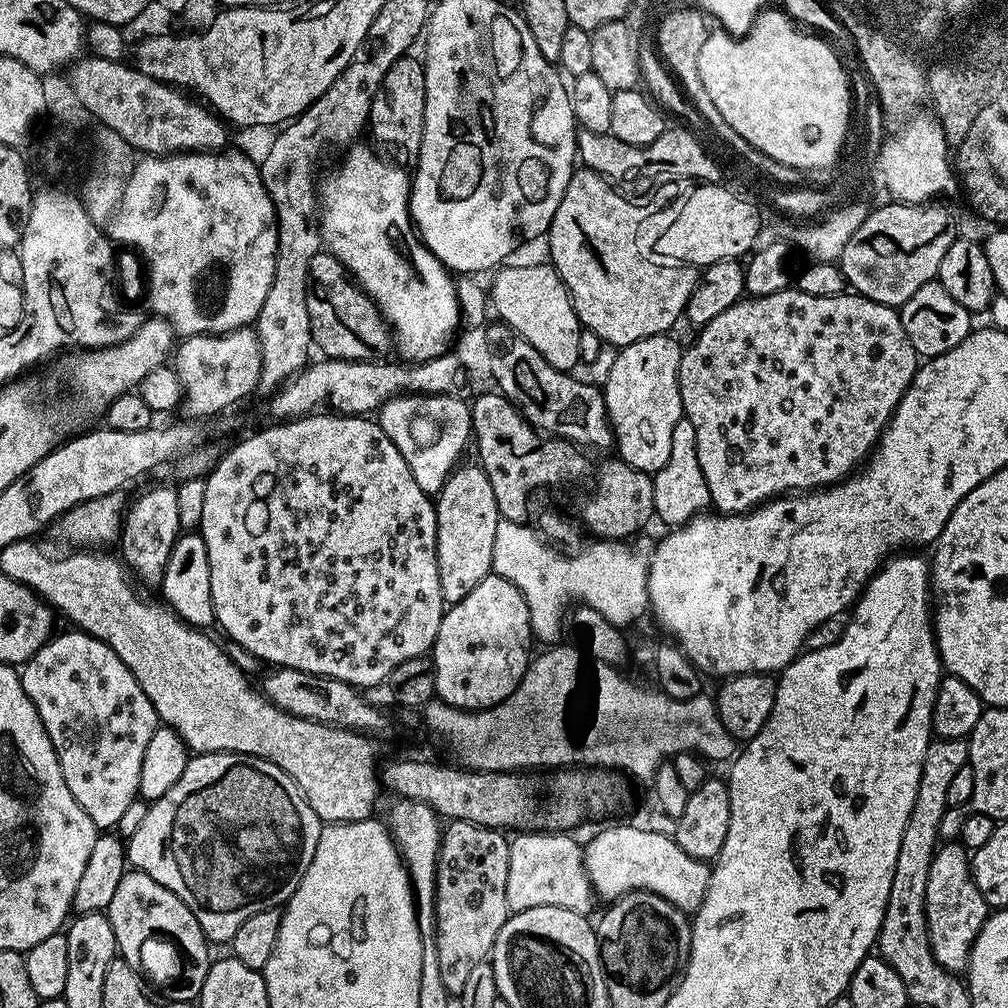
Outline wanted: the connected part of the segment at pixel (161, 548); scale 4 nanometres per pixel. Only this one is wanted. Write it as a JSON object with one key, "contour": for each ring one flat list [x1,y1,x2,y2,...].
{"contour":[[160,484,157,488,146,489,133,504,131,501,127,505,124,527,120,529,118,552,130,569,131,575,141,585,144,583,158,586,162,582,162,574,170,558,170,550,177,536,182,532,178,496,179,491,175,487,167,488,166,485]]}

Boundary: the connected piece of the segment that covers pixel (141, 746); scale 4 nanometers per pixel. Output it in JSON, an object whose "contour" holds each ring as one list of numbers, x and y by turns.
{"contour":[[71,631,61,636,60,633,53,635,42,645,23,665,20,681,22,690,26,690,30,702,34,702,38,710,38,718,42,718,42,726,46,726,62,778,66,778,74,802,90,814,90,822,94,822,97,829,112,830,119,825,130,802,140,796,138,778,142,774,142,754,146,754,146,746,158,726,158,717,150,698,146,698,142,686,138,686,138,678,130,674,126,662,122,662,106,642,89,636,87,632]]}

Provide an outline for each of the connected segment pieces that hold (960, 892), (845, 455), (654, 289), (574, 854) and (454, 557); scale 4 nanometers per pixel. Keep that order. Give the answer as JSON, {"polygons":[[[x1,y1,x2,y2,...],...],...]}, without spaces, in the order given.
{"polygons":[[[944,842,937,847,930,862,930,878,926,878,924,909,934,958,947,972,963,973,967,969,974,942,990,915,986,898,982,898,982,890,978,890,972,877,969,849,963,844]],[[793,286,778,294,742,298,697,332,700,333,696,341,689,348,687,345,680,357,680,397,684,407,683,419,694,422,694,434,698,438,698,466,702,466,702,474,706,478,711,507,720,514,749,512,751,508,759,508,761,504,785,494,799,494,848,479,879,444,888,419,894,414,918,367,914,346,910,346,910,338,906,338,906,330,902,330,899,311,855,294,817,298,815,294,806,294]],[[577,167,566,186,566,194,562,194,558,210,554,210,546,241,548,240,548,252,552,255,550,263,572,295,572,305,581,325,598,334,603,343,615,344,617,348,622,349,642,338,662,336,673,331,672,327,685,315,690,294,694,294,698,272,695,267,683,262,655,264,647,255,641,254,640,282,634,282,632,262,616,262,616,202,621,193,612,187,613,185,594,169]],[[524,830,511,837,508,849,510,870,506,874,506,902,509,913,534,906,562,906,581,914,591,913,594,893,584,869,584,849,572,834]],[[461,463,448,475,448,481,435,497,436,506,436,557,438,558,438,586,442,586,445,605,456,604,482,578,492,572,494,530,502,519,498,502,494,502,494,489,479,463]]]}

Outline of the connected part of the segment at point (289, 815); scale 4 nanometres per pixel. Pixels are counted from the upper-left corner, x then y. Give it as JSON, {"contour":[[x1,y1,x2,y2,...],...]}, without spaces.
{"contour":[[201,752,189,759,186,770,182,770,182,778,178,778,178,782,174,782,174,786,170,786,170,790,166,790,162,798,149,803,142,826,138,826,138,830,134,830,134,834,127,837,126,860,135,871,145,872,147,876,154,878,154,882,166,886,166,890,182,898,182,902,186,902,186,906,198,918,198,926,202,926,205,936,213,945,227,945,234,938,238,926,246,922,246,918,251,918,253,914,262,914,262,910,267,908,279,909,287,904,294,890,298,890,314,858,321,827,322,821,318,818,318,814,310,810,306,798,300,793,290,774,286,774,274,762,266,762,262,758,241,752]]}

